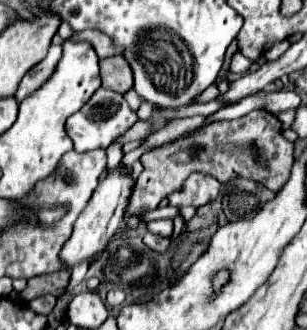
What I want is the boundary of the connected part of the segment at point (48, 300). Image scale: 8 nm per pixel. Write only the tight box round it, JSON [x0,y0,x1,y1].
[28,294,56,314]

